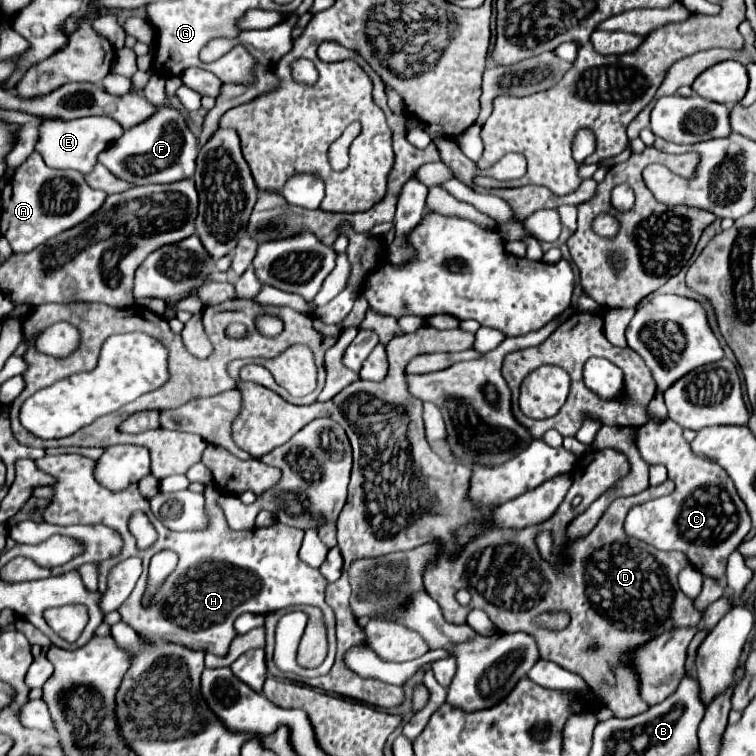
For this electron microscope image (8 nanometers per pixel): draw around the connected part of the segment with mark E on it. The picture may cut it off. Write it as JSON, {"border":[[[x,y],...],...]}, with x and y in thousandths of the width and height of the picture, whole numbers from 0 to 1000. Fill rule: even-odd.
{"border":[[[108,155],[95,160],[58,160],[50,168],[48,200],[58,208],[58,216],[69,224],[98,224],[106,229],[119,226],[127,218],[127,205],[138,200],[156,179],[161,179],[159,163],[146,155]]]}

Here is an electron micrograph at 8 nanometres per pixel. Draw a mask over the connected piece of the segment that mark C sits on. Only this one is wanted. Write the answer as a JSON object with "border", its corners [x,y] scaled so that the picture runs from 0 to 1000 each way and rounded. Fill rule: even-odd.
{"border":[[[886,554],[873,562],[857,557],[847,565],[844,594],[857,612],[881,615],[884,631],[894,639],[894,647],[884,657],[862,660],[833,673],[825,702],[873,729],[905,729],[918,753],[931,763],[952,769],[960,755],[963,734],[992,705],[992,684],[968,642],[968,634],[950,612],[918,602],[902,578],[902,565]]]}

